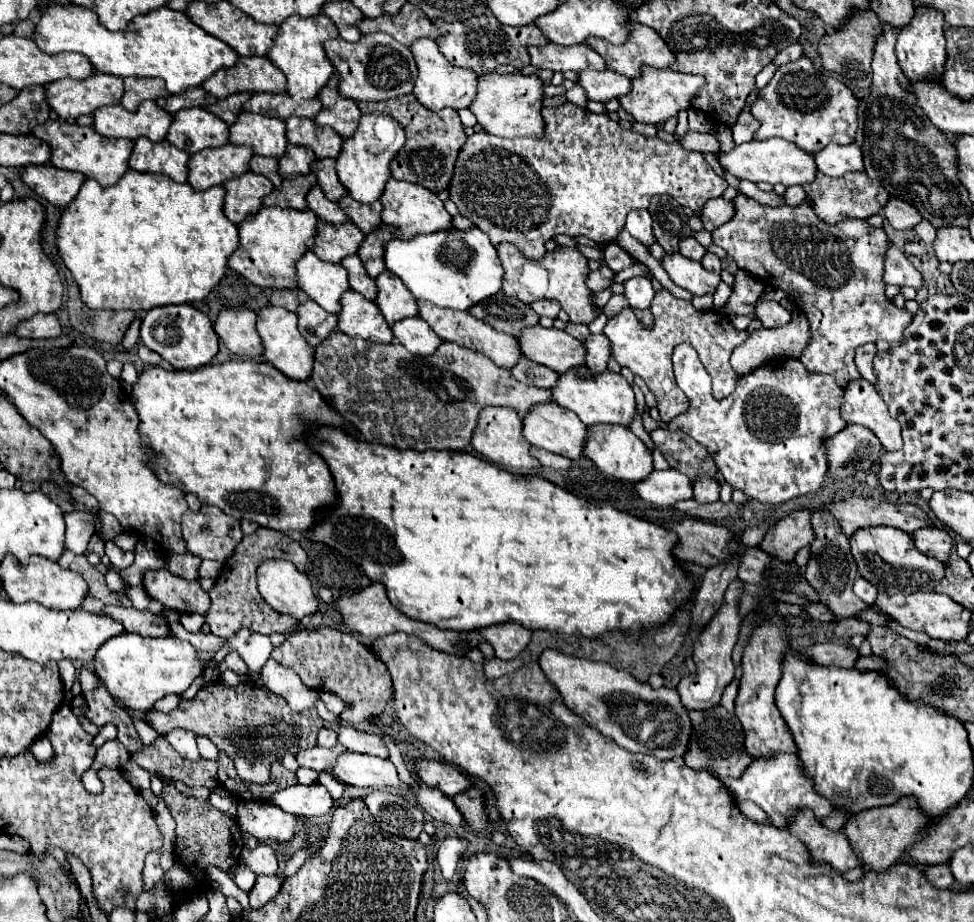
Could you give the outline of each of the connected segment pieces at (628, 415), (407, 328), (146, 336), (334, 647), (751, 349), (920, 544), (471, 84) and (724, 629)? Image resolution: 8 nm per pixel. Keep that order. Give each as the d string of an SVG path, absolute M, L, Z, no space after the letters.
M580 366L580 368L572 368L572 372L564 372L558 374L556 386L550 388L552 392L552 400L572 412L576 412L576 416L586 424L592 426L596 422L604 422L604 424L620 424L620 426L630 426L634 412L636 412L636 398L634 398L634 390L630 388L630 384L616 372L604 370L600 374L594 374L588 370L588 366Z
M420 316L398 320L396 324L392 324L392 332L402 346L420 356L430 356L442 342L436 332L432 332L432 328L424 324L424 320L420 320Z
M172 304L172 306L156 306L146 312L142 320L142 342L158 352L172 368L178 370L194 370L212 362L218 354L218 336L212 328L210 318L190 304Z
M334 628L298 630L290 634L282 646L272 650L272 658L284 668L292 668L306 686L338 694L346 704L342 720L348 724L380 716L392 696L392 680L384 662L352 632Z
M794 308L792 312L792 320L786 324L786 326L780 326L780 328L758 328L754 332L750 332L748 340L744 344L740 344L734 352L732 352L732 368L744 376L746 372L754 372L756 368L760 368L764 364L778 358L794 358L799 359L804 346L808 344L810 340L810 332L808 332L808 320L806 316L800 312L800 308Z
M920 528L916 532L912 532L912 540L914 540L914 546L918 552L924 552L926 556L932 556L940 562L946 562L948 560L948 554L950 554L950 548L954 546L950 534L942 528Z
M428 38L416 40L416 44L412 44L410 50L414 54L416 68L418 68L418 76L416 76L416 84L414 84L412 94L416 96L416 100L420 100L420 104L424 104L426 108L430 108L434 112L442 110L444 106L460 110L460 108L468 108L472 104L472 100L476 96L476 82L478 82L478 76L472 70L452 66L442 56L436 42L428 40Z
M734 580L728 590L726 590L726 598L724 598L724 606L720 608L720 612L704 626L702 634L698 636L698 640L694 642L694 658L702 658L702 660L696 660L696 668L710 668L718 674L718 688L714 692L714 696L708 700L708 702L700 702L700 700L694 700L690 690L686 688L686 684L680 684L678 692L680 692L680 698L684 702L684 706L688 710L708 710L708 708L716 708L720 704L720 696L724 692L724 688L732 682L734 678L734 664L732 664L732 648L738 640L738 630L740 630L740 622L742 618L738 616L738 596L742 594L742 582L740 580Z

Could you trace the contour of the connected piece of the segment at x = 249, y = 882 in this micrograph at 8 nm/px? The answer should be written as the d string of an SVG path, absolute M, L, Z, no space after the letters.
M236 864L230 870L230 878L236 882L236 886L242 892L250 892L252 886L254 886L254 882L256 882L256 874L250 868L244 868L244 864Z

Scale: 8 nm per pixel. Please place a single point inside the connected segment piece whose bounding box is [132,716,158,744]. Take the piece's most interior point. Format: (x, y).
(147, 735)

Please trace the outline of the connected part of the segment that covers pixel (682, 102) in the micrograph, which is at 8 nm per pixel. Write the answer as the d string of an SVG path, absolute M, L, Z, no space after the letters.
M644 66L644 70L640 72L638 78L632 80L632 88L628 94L620 96L618 102L620 106L632 114L636 118L636 122L644 122L644 124L662 124L668 118L676 116L680 110L688 110L692 104L692 94L704 86L706 80L702 76L692 76L692 74L680 74L680 72L672 72L668 68L652 68L652 66Z

